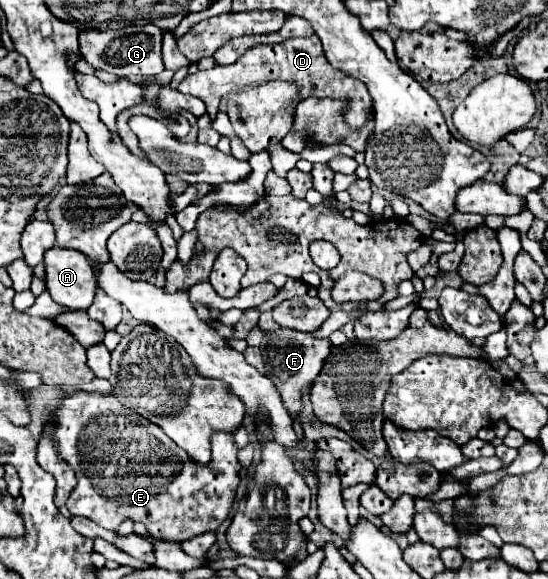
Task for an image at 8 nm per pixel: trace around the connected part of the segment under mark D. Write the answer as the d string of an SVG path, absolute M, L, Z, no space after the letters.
M317 35L311 37L291 37L275 45L255 45L245 55L239 57L239 61L223 67L213 67L207 71L197 71L197 73L187 73L181 83L177 85L177 91L189 93L189 95L199 95L203 103L207 105L207 113L211 119L215 119L219 101L225 93L229 91L239 91L247 87L257 87L267 81L287 81L295 83L299 91L299 99L309 99L309 97L331 97L331 99L347 99L347 111L343 111L343 119L347 119L349 127L363 127L367 123L373 103L367 87L343 71L335 69L327 57L323 55L323 47L319 43Z

